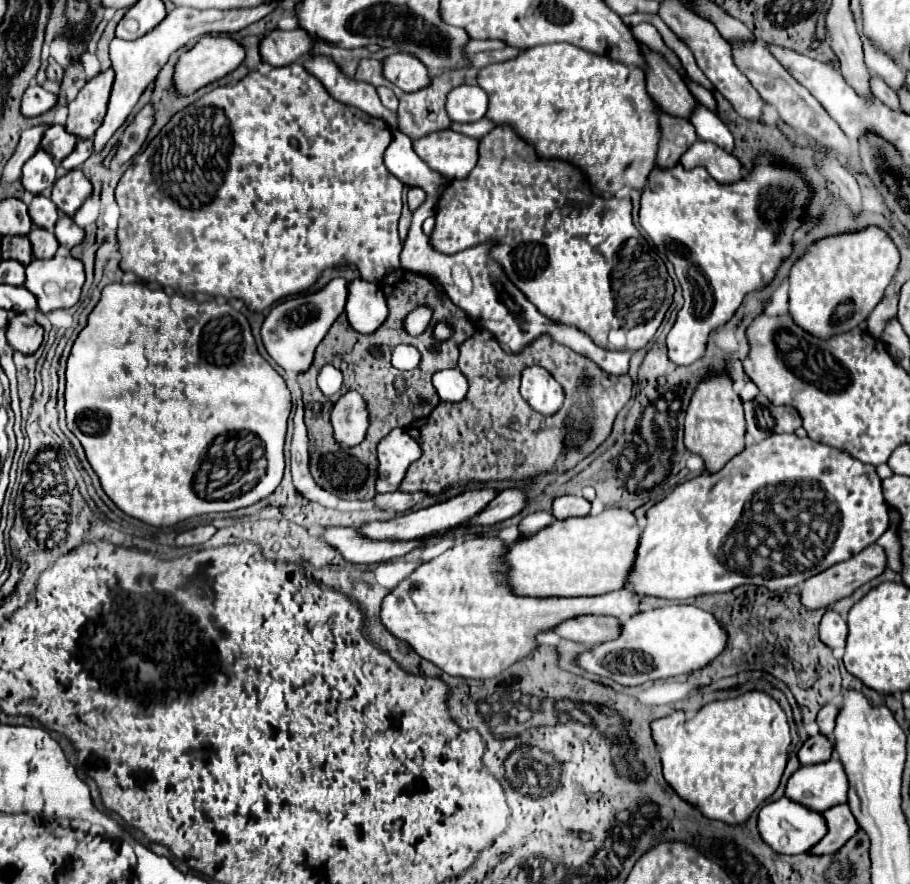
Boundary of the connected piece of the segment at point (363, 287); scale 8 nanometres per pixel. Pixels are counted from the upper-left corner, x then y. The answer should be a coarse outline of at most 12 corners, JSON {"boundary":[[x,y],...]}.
{"boundary":[[362,278],[348,286],[346,314],[372,334],[388,316],[382,288]]}

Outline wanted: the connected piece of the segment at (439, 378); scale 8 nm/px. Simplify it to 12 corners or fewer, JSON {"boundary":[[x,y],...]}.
{"boundary":[[458,368],[436,372],[432,384],[442,402],[460,402],[468,380]]}

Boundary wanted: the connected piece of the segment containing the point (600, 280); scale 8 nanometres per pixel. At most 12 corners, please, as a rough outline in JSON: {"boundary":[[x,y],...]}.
{"boundary":[[514,128],[438,200],[436,250],[492,256],[552,320],[640,350],[612,270],[630,198]]}

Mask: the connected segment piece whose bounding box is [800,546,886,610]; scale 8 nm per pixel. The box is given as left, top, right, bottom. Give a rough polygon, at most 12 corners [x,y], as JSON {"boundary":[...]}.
{"boundary":[[882,546],[804,582],[800,602],[828,608],[886,570]]}

